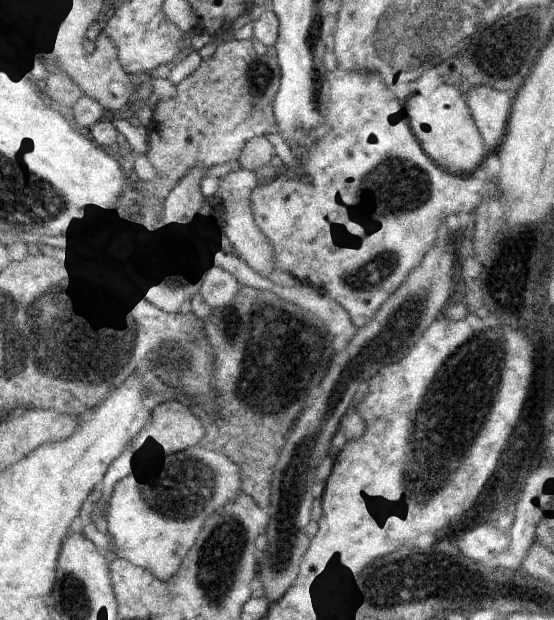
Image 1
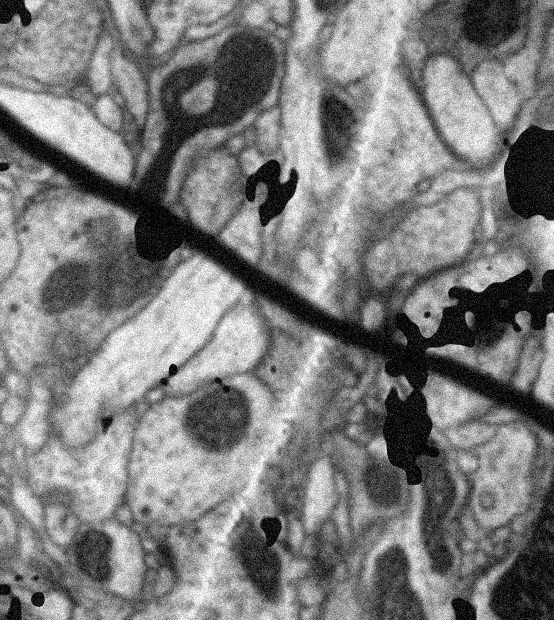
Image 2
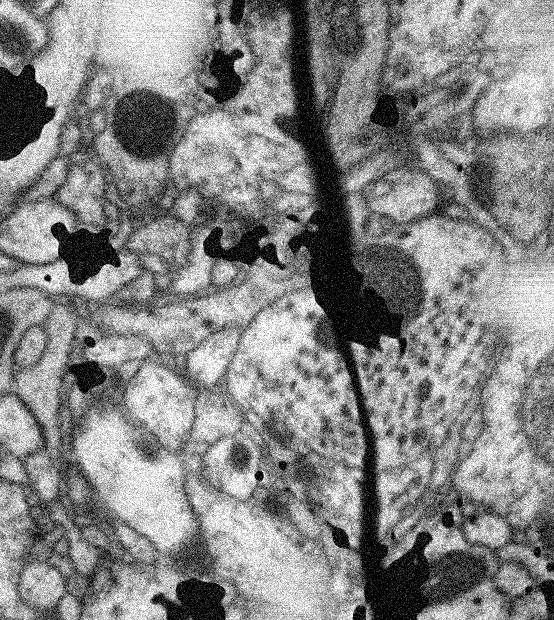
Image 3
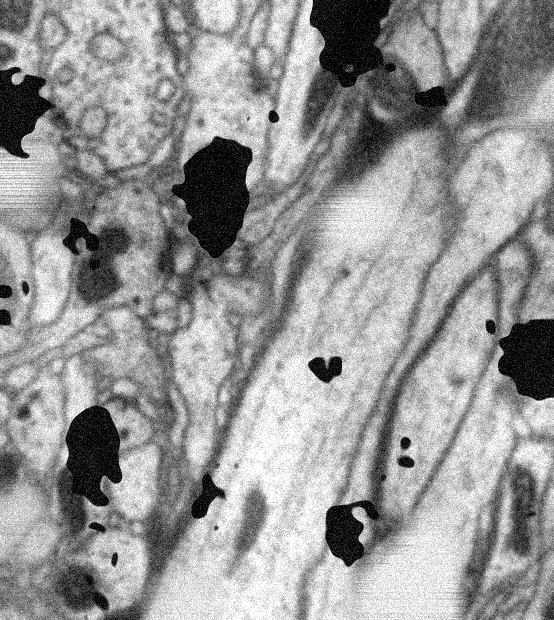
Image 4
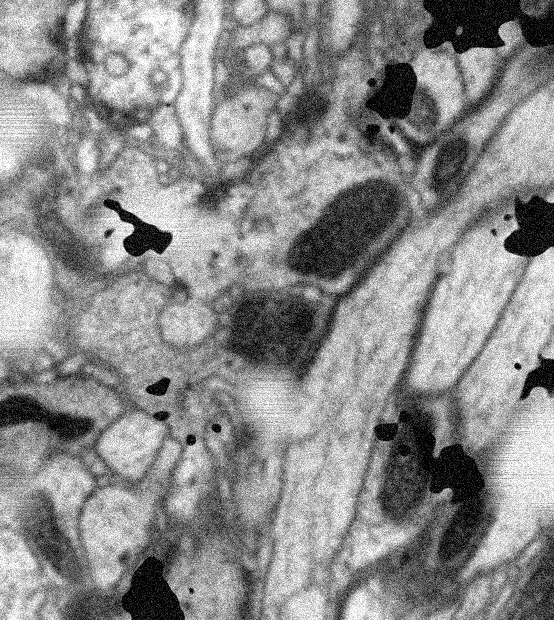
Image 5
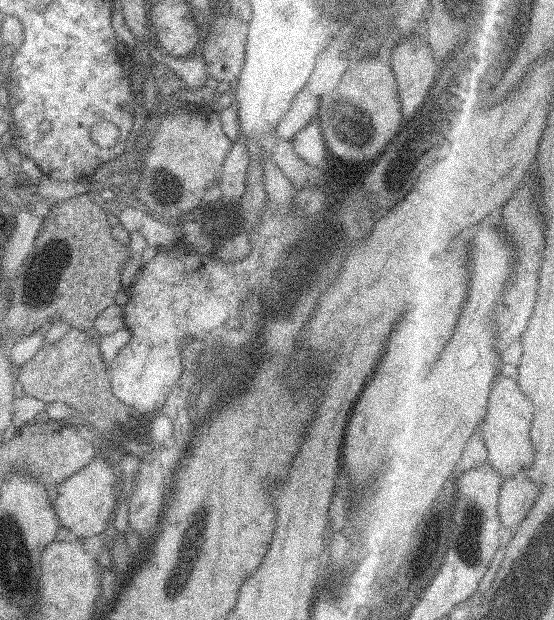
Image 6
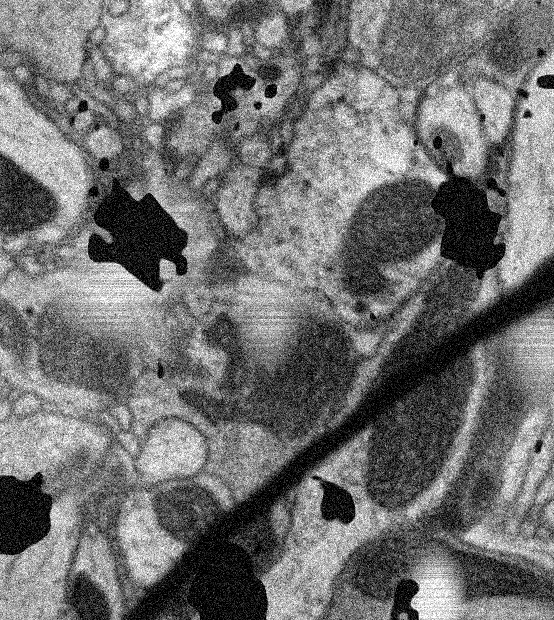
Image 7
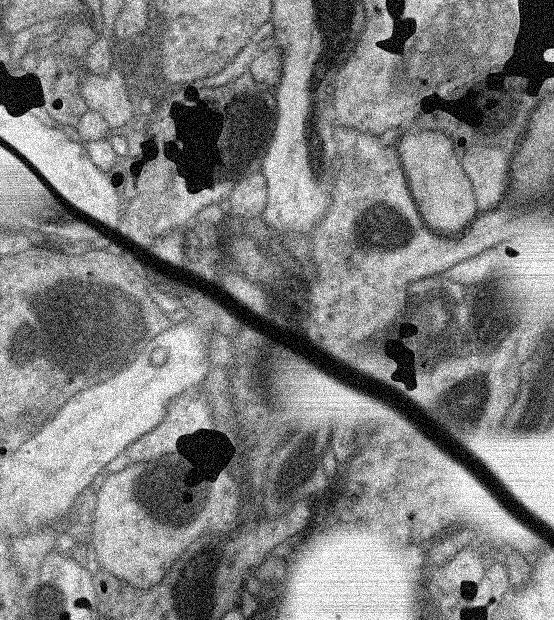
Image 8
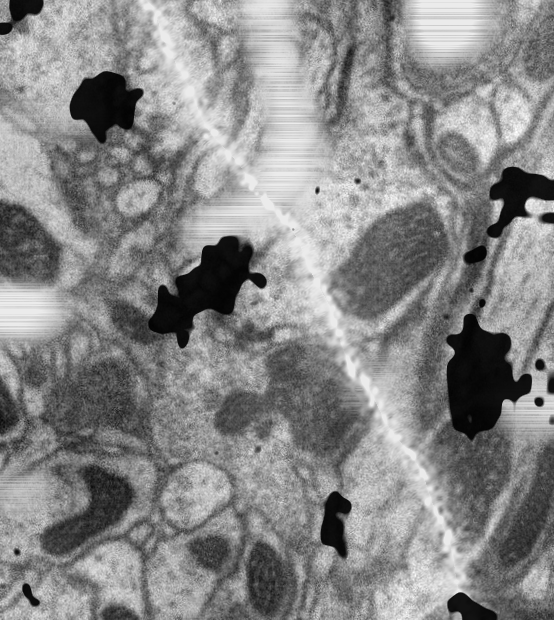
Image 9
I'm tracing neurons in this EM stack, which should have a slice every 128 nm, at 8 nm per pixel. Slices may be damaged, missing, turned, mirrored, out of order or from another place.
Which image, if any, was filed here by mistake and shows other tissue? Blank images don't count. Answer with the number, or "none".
3

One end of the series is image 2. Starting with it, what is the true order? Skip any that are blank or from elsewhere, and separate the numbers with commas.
2, 8, 1, 7, 9, 5, 6, 4

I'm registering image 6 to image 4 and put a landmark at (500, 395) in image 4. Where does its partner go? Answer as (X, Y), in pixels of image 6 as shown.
(447, 402)

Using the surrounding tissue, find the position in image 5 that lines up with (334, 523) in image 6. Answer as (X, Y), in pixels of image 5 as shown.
(366, 490)

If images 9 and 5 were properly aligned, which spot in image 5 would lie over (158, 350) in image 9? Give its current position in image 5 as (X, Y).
(114, 292)

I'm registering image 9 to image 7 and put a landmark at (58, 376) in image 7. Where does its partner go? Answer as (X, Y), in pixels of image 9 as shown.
(94, 425)

